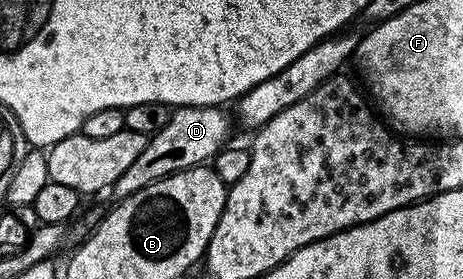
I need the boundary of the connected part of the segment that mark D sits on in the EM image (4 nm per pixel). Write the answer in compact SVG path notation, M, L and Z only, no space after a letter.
M220 106L216 107L178 107L172 112L159 133L148 136L143 153L135 157L131 169L119 177L111 188L114 200L126 199L131 193L167 177L171 173L186 171L198 165L205 165L221 148L230 142L229 119Z

